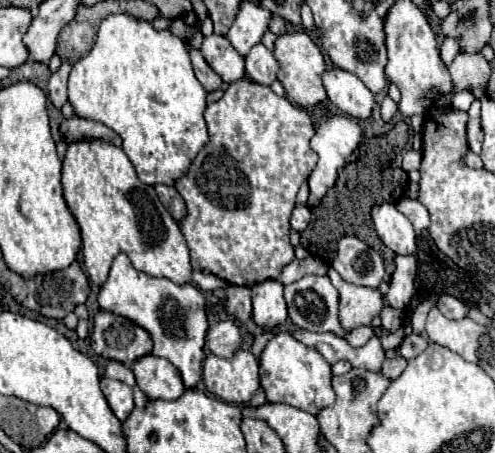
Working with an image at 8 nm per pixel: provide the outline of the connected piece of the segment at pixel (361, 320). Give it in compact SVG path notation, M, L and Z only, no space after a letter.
M329 268L327 274L329 274L333 286L341 294L341 310L339 310L341 326L345 330L353 330L357 326L369 326L371 320L385 306L385 298L381 294L381 290L349 284L333 268Z

